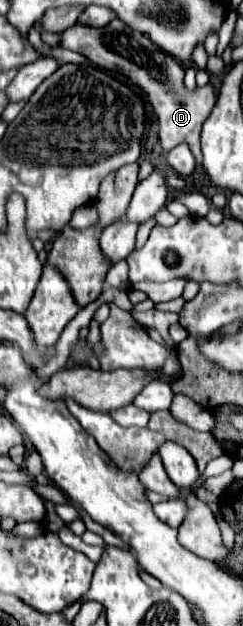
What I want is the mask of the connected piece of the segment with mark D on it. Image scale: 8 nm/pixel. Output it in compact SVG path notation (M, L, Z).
M120 19L110 21L106 27L88 27L88 25L76 23L60 33L46 31L42 23L38 21L36 31L40 33L42 41L50 47L64 47L64 49L76 51L102 69L124 73L136 87L140 87L140 91L152 103L156 117L158 117L158 137L160 137L160 145L164 147L164 151L170 151L180 143L188 143L196 161L200 163L202 123L208 119L216 103L216 93L212 85L204 85L204 87L198 87L196 91L188 91L184 87L184 69L180 67L180 63L164 55L160 49L156 49L156 45L150 39L132 31Z

